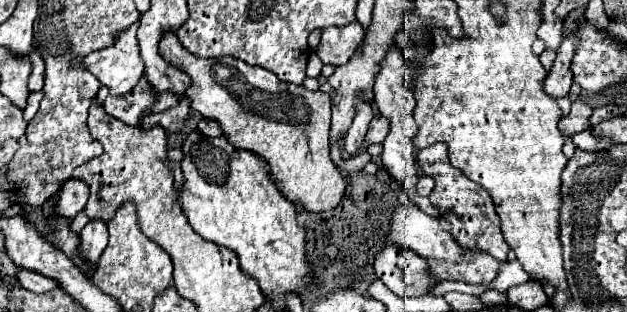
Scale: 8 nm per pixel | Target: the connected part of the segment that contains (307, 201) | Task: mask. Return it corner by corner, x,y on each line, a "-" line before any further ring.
166,31
158,49
166,63
182,69
190,77
190,87
186,95
190,99
190,107
204,117
216,119
224,135
230,137
232,145
246,147
260,155
270,165
270,177
276,187
290,199
300,201
302,207
310,213
320,213
336,207
344,195
344,179
336,165
330,159
330,145
328,145
328,131
330,131
330,109
332,99
324,91
308,91
302,85
292,85
280,81
272,71
266,71
258,65
248,65
246,61
234,57
218,57
218,59
200,59
188,53
186,47
178,41
176,33

